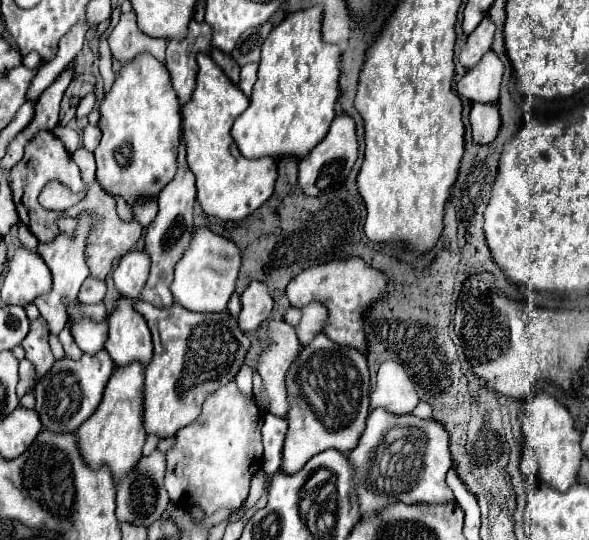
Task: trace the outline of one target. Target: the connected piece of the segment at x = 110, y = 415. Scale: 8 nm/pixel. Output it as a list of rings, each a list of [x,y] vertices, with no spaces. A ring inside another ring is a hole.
[[[140,362],[118,366],[110,376],[110,382],[106,384],[98,410],[94,410],[94,414],[76,430],[84,462],[90,468],[106,464],[112,470],[114,480],[120,480],[124,474],[128,474],[142,456],[142,446],[146,440],[142,386],[144,386],[144,366]]]

